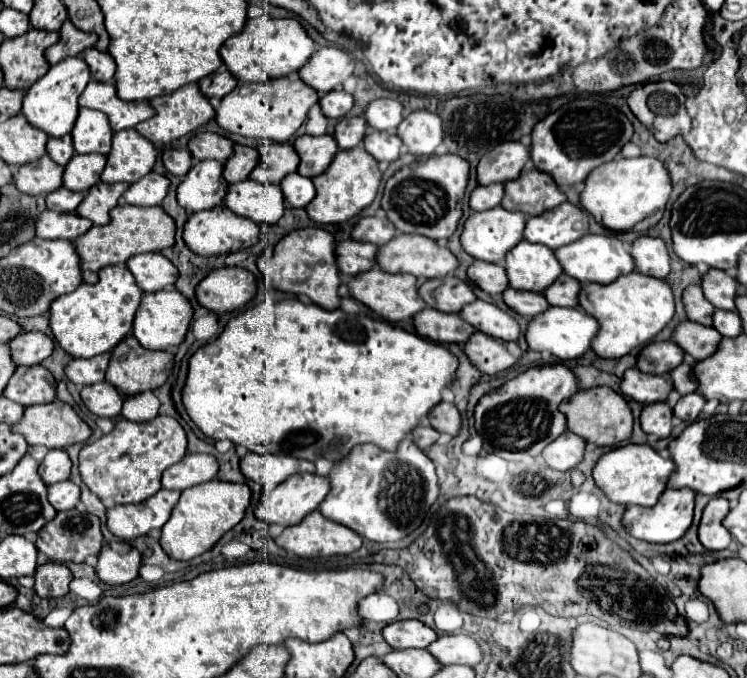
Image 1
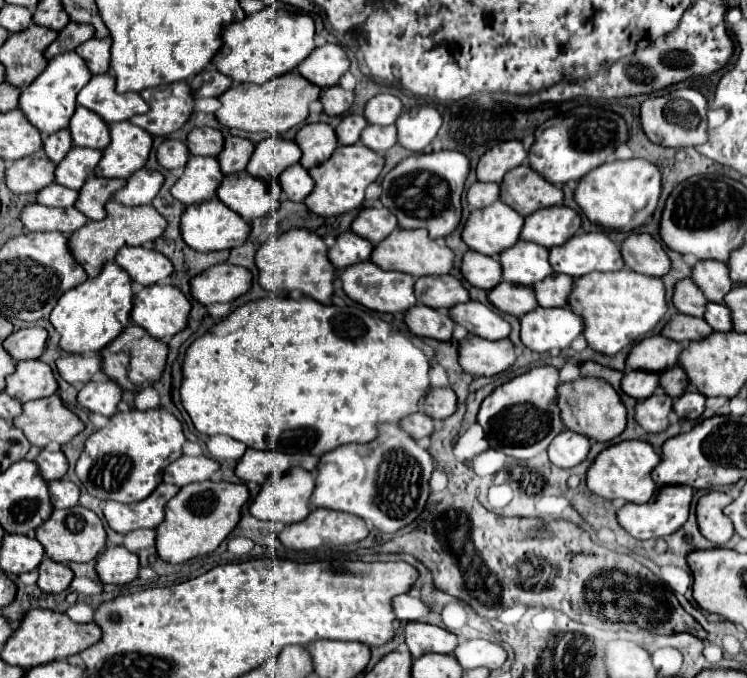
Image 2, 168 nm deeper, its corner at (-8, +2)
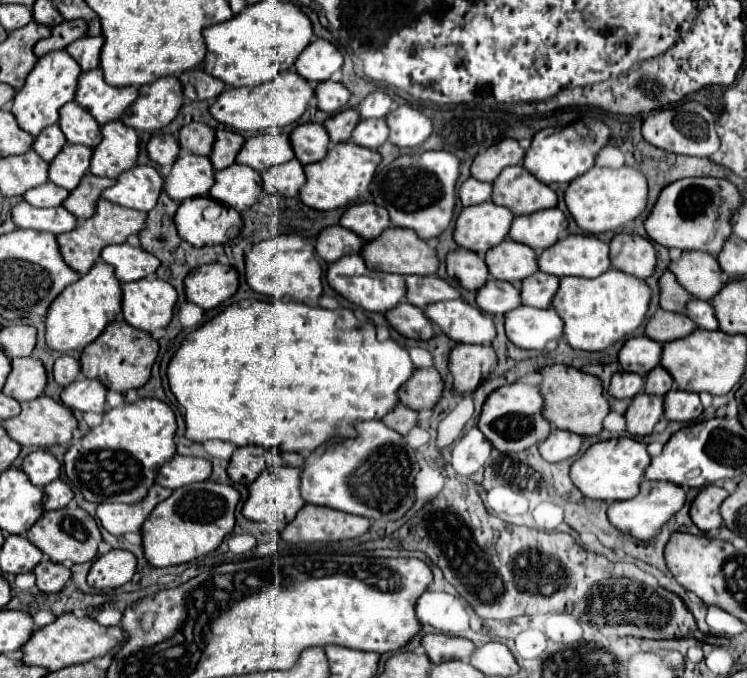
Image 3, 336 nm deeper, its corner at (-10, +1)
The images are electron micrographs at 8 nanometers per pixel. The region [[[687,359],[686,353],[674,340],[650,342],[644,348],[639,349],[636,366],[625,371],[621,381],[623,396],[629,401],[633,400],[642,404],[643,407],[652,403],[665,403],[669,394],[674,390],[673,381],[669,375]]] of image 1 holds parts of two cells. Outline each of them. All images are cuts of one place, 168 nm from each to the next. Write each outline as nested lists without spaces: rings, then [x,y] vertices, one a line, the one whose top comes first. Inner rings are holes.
[[[674,340],[652,341],[639,349],[636,367],[652,375],[670,375],[673,369],[684,364],[688,357]]]
[[[636,366],[627,369],[621,381],[623,396],[643,407],[652,403],[665,403],[673,390],[673,381],[669,375],[647,374]]]

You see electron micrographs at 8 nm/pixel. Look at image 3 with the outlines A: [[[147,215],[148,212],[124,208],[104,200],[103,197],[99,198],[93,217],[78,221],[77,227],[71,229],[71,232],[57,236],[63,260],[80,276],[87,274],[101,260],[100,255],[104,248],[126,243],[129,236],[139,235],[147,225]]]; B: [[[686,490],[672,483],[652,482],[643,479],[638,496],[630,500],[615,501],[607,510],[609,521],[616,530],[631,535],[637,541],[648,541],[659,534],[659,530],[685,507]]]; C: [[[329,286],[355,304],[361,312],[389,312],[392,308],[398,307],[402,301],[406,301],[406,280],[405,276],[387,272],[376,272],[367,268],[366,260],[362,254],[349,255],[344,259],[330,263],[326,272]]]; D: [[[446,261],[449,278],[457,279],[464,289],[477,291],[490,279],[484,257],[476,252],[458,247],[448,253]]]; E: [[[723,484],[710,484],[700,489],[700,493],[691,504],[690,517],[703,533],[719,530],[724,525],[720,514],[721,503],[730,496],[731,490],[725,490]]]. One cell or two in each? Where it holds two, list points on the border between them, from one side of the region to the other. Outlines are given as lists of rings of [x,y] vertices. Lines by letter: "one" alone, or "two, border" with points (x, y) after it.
A: one
B: one
C: one
D: one
E: one

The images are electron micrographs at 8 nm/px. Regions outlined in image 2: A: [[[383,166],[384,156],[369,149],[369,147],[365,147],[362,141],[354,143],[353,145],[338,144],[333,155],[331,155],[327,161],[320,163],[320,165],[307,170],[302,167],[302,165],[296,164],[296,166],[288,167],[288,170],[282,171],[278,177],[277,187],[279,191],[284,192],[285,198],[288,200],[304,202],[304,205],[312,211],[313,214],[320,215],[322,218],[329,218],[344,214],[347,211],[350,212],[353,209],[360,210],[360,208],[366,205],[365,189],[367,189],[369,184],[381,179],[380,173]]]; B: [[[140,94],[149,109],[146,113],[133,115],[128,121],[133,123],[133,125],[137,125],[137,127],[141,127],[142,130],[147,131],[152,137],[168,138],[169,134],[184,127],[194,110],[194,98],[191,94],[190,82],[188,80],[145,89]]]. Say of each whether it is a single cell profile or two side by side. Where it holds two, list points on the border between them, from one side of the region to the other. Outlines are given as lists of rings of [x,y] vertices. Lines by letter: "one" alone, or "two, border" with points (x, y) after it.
A: two, border (308, 170), (307, 172), (313, 182), (313, 186), (304, 201)
B: one

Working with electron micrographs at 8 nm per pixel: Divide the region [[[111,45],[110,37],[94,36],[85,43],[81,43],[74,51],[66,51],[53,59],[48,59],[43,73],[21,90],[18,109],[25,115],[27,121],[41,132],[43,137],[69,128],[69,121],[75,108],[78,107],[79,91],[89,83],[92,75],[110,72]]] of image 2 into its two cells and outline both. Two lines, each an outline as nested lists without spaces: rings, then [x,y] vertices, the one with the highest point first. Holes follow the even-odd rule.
[[[94,36],[85,43],[81,43],[75,53],[84,60],[92,75],[110,72],[110,59],[112,41],[110,37],[98,38]]]
[[[75,51],[61,53],[48,59],[43,73],[21,90],[18,109],[43,137],[61,129],[68,129],[69,121],[78,107],[77,94],[89,83],[91,77],[91,71]]]

